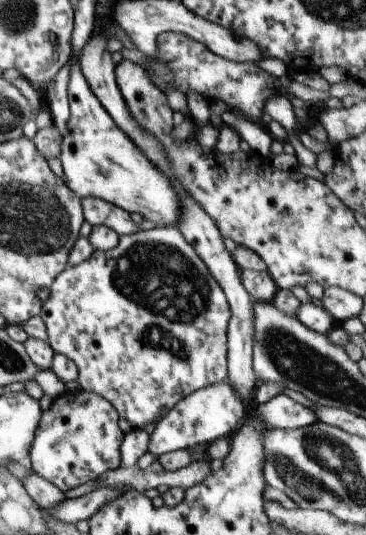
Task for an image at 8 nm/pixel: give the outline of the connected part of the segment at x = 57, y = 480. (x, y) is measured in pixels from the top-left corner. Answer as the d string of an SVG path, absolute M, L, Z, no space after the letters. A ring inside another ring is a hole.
M83 389L65 390L52 400L49 409L42 411L30 449L31 469L64 493L117 469L124 438L119 418L117 410L101 395Z

